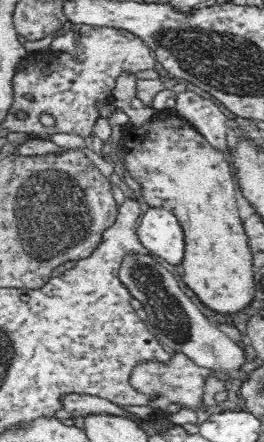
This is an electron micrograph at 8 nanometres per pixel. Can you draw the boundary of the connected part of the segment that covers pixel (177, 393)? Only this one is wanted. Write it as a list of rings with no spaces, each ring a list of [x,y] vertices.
[[[179,351],[170,352],[168,361],[140,361],[134,365],[130,371],[128,382],[130,386],[146,396],[148,403],[146,405],[152,411],[152,418],[161,416],[166,413],[168,406],[172,403],[182,405],[182,408],[196,411],[204,408],[202,396],[204,395],[205,381],[215,373],[214,369],[206,369],[196,365],[187,355]]]

